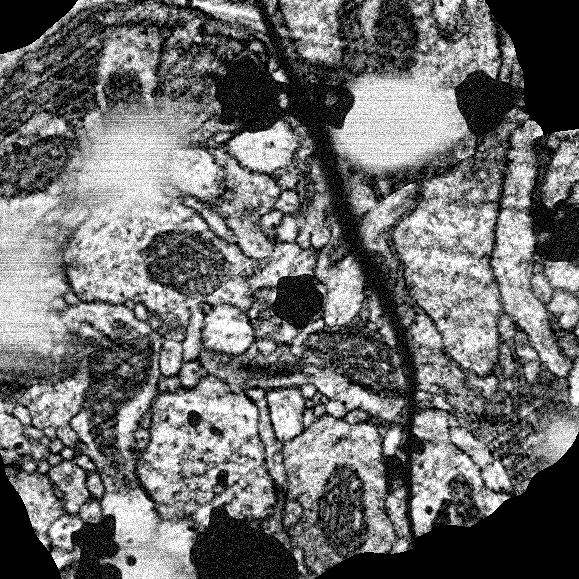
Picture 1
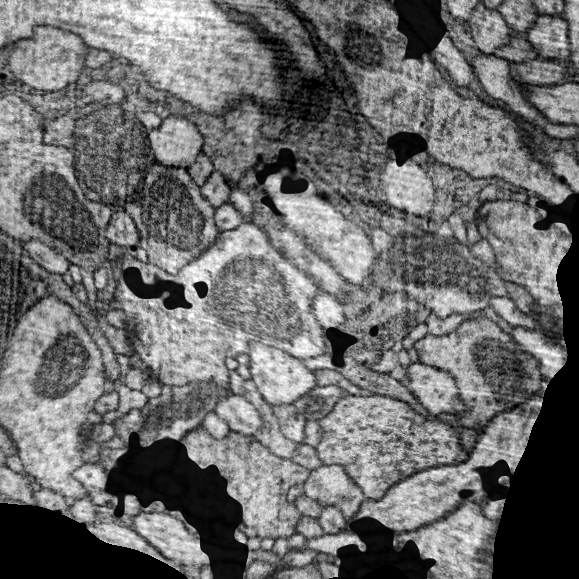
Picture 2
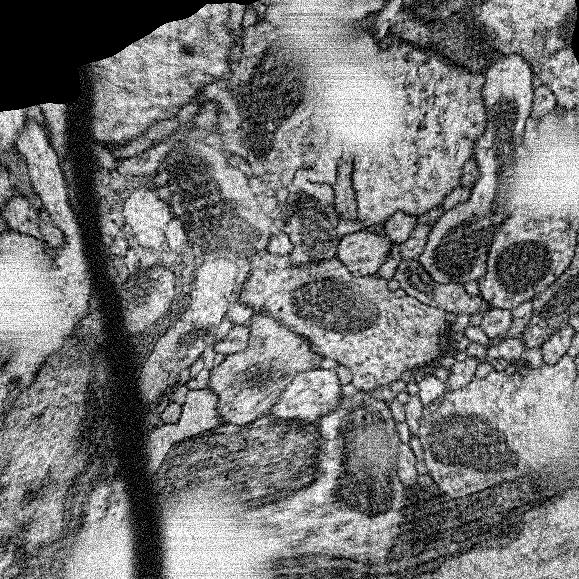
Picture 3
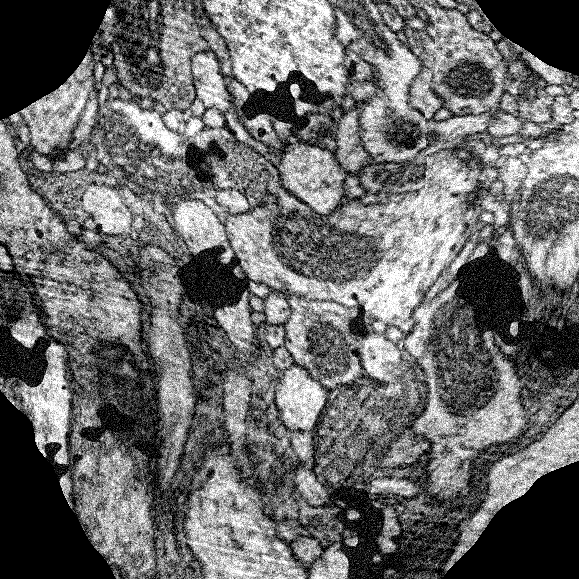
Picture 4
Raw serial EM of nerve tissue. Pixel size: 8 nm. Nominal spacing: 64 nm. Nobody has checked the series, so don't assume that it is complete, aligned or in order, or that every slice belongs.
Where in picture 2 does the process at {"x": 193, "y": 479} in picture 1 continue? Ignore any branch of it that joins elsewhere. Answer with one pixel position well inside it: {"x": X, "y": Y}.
{"x": 369, "y": 434}

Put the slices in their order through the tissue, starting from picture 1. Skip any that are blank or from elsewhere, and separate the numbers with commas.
1, 3, 4, 2

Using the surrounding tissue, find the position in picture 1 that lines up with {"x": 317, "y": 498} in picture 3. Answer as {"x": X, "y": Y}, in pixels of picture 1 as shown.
{"x": 149, "y": 70}

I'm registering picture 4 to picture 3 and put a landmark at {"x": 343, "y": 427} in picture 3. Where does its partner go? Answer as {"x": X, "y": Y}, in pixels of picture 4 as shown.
{"x": 422, "y": 338}

